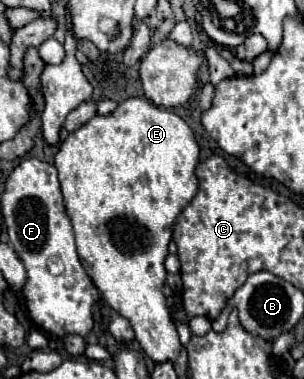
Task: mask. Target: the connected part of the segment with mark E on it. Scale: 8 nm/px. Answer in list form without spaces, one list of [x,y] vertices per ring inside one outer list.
[[[143,97],[123,101],[107,117],[95,115],[89,123],[61,141],[55,155],[55,167],[59,171],[59,183],[73,225],[79,259],[95,287],[101,291],[105,303],[129,319],[135,339],[153,361],[175,361],[181,349],[171,311],[161,291],[167,275],[163,263],[173,225],[179,213],[189,205],[189,199],[197,193],[197,161],[199,147],[191,127],[173,111],[157,107]]]

